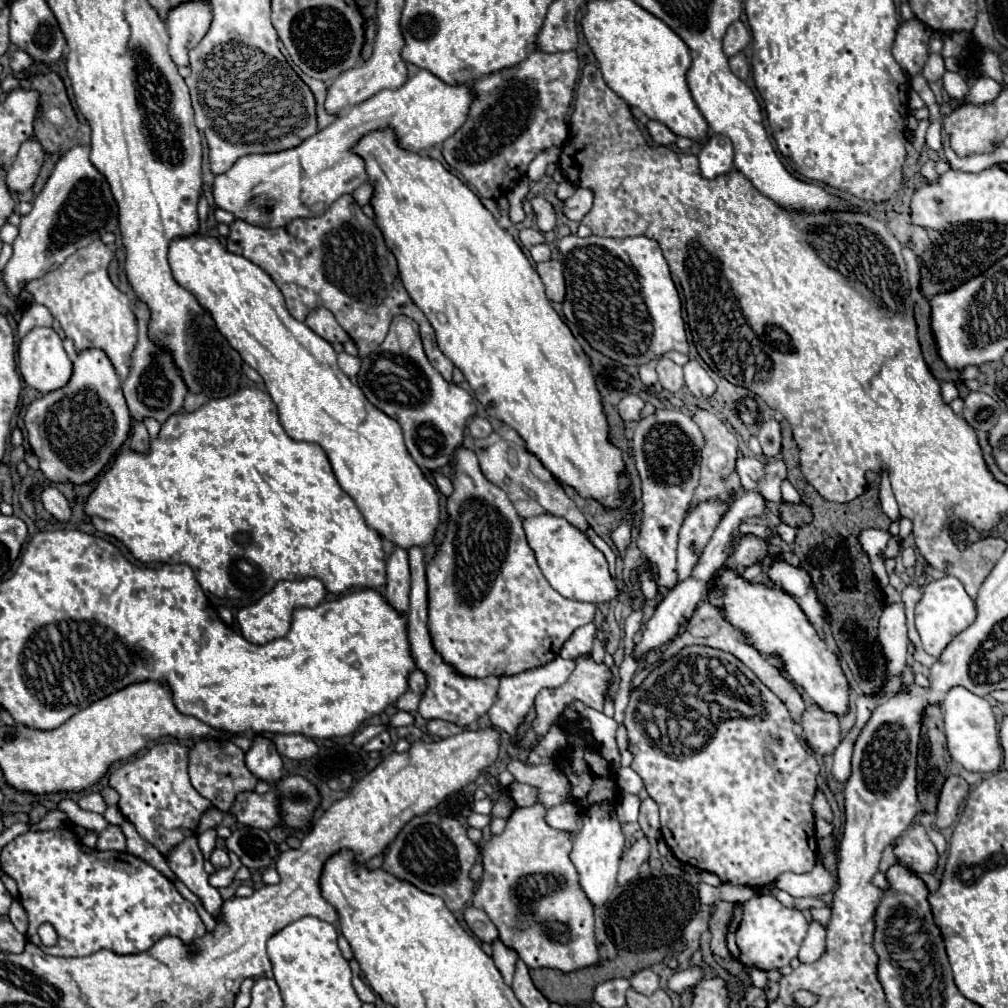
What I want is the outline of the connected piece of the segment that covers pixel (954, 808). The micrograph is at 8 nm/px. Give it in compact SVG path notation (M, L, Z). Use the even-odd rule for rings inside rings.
M952 774L946 778L940 798L938 798L938 808L936 808L936 826L938 828L948 828L956 816L958 816L958 806L968 794L968 784L964 778Z

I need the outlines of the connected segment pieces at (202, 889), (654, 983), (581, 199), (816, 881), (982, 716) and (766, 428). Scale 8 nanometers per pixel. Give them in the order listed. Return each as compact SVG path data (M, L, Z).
M188 836L166 854L166 864L176 874L176 878L182 880L186 888L198 896L200 904L206 908L206 912L212 914L214 920L220 920L224 900L220 892L208 884L208 874L204 872L202 862L204 858L196 836Z
M644 968L640 972L636 972L632 978L630 978L630 984L636 992L640 994L652 994L658 990L658 976L650 970L650 968Z
M578 188L578 190L574 192L574 196L570 196L568 200L564 200L564 206L562 206L564 216L566 216L568 220L580 222L580 220L586 216L586 212L592 208L592 198L594 198L594 194L592 194L590 190Z
M816 866L812 872L802 876L784 872L774 880L774 884L794 898L816 898L832 892L832 888L836 886L836 878L824 866Z
M962 686L948 690L944 698L944 732L950 756L972 772L996 772L1002 766L1002 746L992 706L986 698L972 694Z
M766 420L760 426L758 440L764 456L776 456L781 450L782 434L780 424L776 420Z

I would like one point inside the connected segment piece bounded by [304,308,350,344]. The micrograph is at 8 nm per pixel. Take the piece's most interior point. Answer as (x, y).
(322, 321)

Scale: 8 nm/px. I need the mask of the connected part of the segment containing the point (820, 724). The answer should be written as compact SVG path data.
M810 704L802 716L804 740L818 754L830 754L840 744L838 718L834 714L822 712L818 706Z

